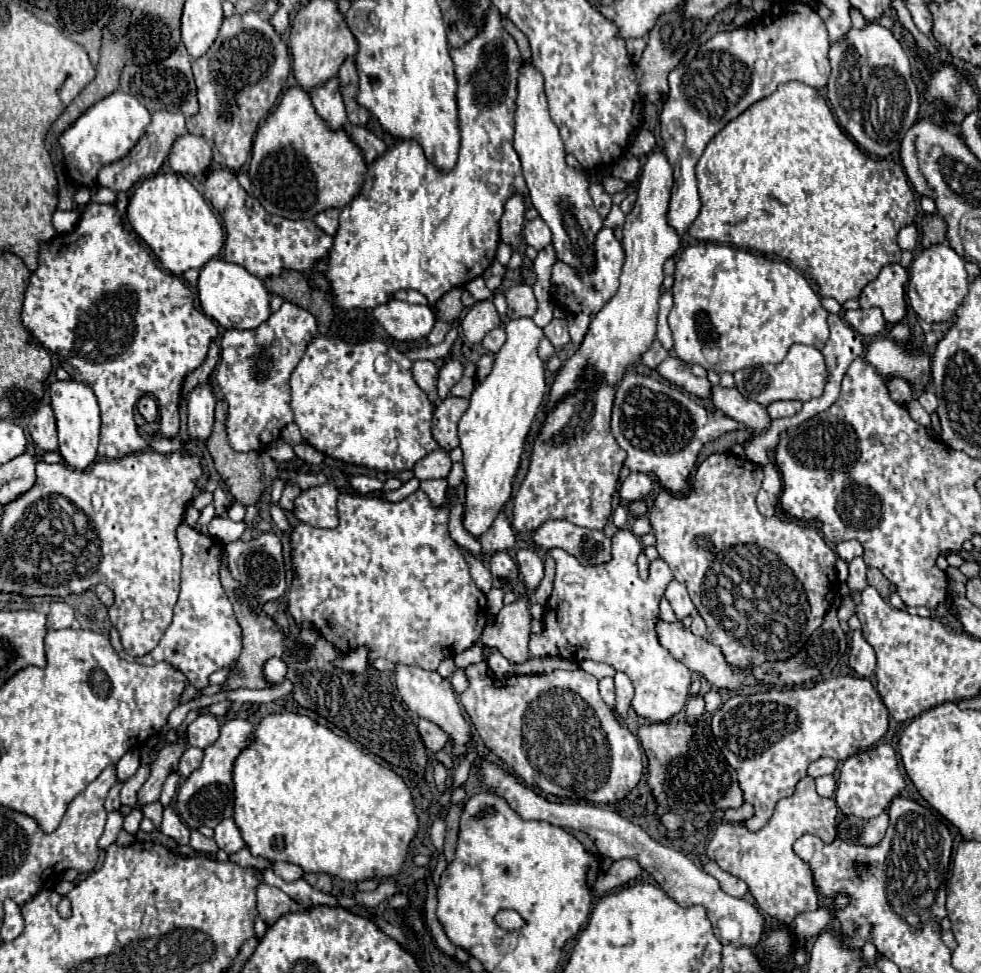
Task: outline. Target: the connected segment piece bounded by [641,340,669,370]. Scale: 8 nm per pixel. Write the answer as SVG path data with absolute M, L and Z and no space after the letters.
M653 340L653 344L649 346L649 350L641 356L641 362L643 362L649 370L655 370L667 356L669 356L669 352L667 352L657 340Z

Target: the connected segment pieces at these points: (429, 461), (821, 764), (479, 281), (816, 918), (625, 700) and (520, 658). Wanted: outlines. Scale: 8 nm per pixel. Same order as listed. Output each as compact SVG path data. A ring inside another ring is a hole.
M435 450L429 456L421 458L415 464L415 478L417 480L437 480L447 478L451 470L451 458L443 450Z
M819 758L815 760L809 768L807 768L807 774L811 778L817 778L817 776L825 776L825 774L833 774L837 768L837 762L833 758Z
M475 278L475 280L469 282L465 288L469 290L469 294L471 294L475 300L491 300L491 298L493 298L493 292L487 290L483 278Z
M819 908L815 912L803 912L791 922L791 930L795 934L803 934L803 938L811 940L827 926L829 920L831 920L831 910L827 910L827 908Z
M617 672L613 680L615 680L615 694L617 694L615 710L617 710L619 718L625 720L627 712L631 708L631 700L633 700L633 684L625 672Z
M527 596L521 600L503 606L497 614L495 626L485 626L479 646L493 646L497 648L511 664L525 662L527 656L527 642L529 642L529 628L531 614L527 608Z

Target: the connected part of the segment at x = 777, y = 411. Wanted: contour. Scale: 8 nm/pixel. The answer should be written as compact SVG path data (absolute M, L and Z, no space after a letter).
M779 400L779 402L773 402L767 406L769 410L769 416L771 418L785 418L785 416L793 416L797 412L801 412L803 404L799 400Z

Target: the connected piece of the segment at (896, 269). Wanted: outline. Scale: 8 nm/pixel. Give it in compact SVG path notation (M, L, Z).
M901 264L885 266L879 276L863 288L859 298L861 308L877 306L883 310L887 322L895 324L905 318L905 284L909 272Z

